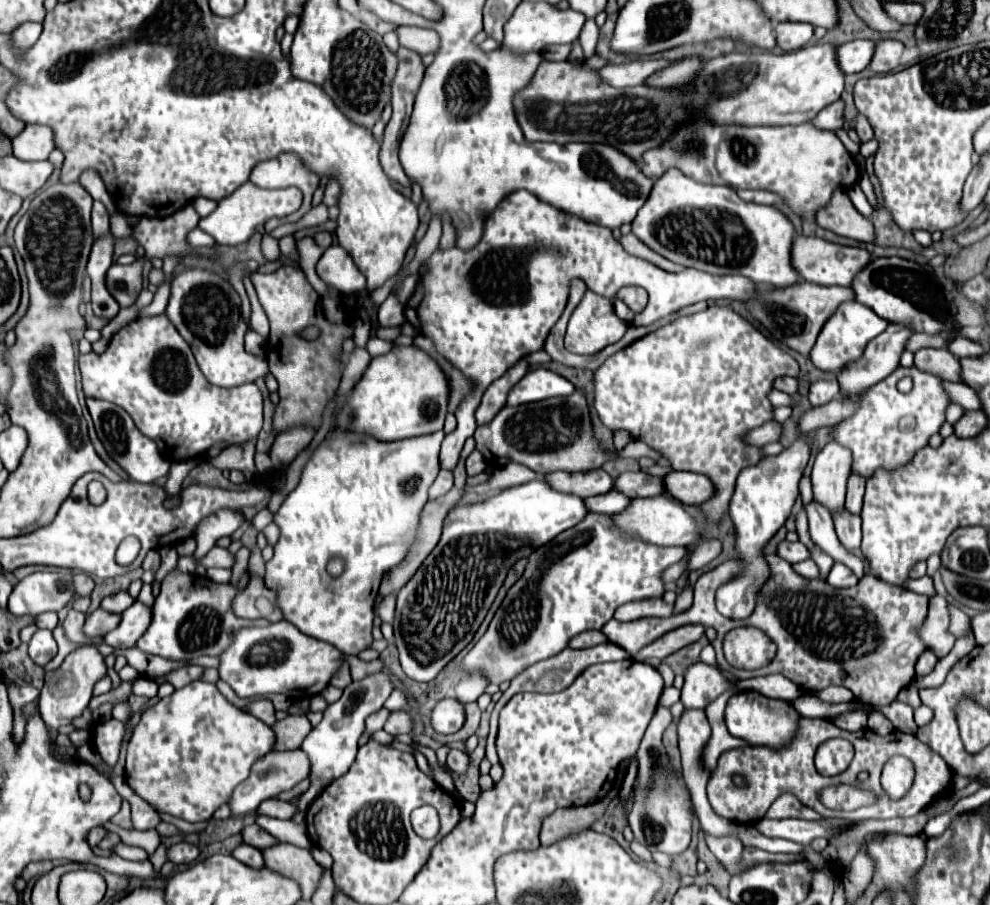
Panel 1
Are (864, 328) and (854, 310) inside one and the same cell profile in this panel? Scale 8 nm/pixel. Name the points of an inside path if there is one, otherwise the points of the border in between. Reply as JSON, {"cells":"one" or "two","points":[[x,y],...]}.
{"cells":"one","points":[[859,319]]}

